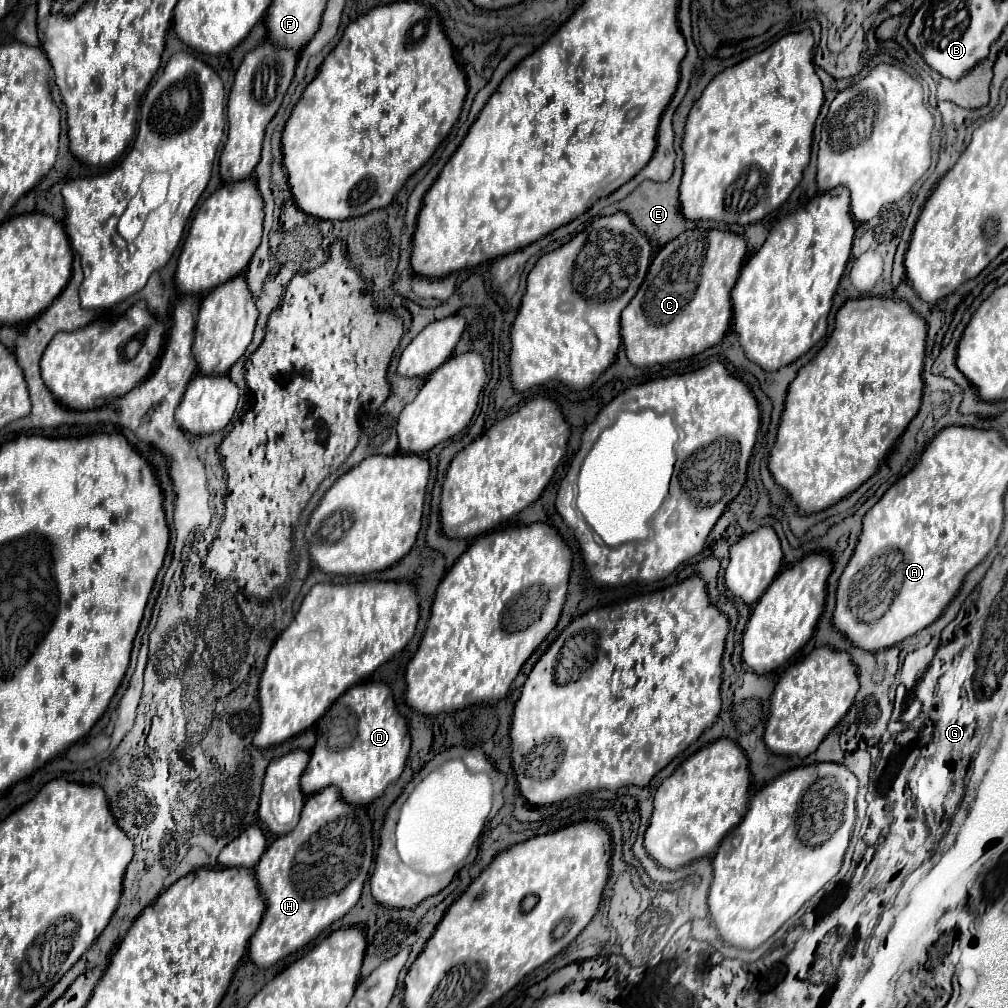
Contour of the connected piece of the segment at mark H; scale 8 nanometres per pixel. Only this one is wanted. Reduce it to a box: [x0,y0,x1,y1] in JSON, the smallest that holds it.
[249,786,373,968]

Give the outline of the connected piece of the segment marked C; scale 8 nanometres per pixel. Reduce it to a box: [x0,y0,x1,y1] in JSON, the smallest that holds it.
[621,230,747,368]

